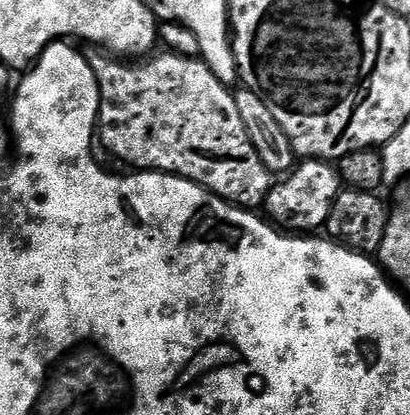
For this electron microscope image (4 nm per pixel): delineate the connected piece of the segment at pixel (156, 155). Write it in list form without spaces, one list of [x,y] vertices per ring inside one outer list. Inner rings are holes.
[[[106,52],[94,53],[98,54],[91,53],[89,59],[100,88],[96,134],[108,153],[138,172],[156,170],[198,182],[217,198],[236,206],[258,208],[265,203],[272,185],[271,172],[260,160],[260,152],[252,148],[252,140],[248,140],[248,128],[240,120],[231,87],[223,84],[201,57],[161,52],[145,60],[119,60]]]

